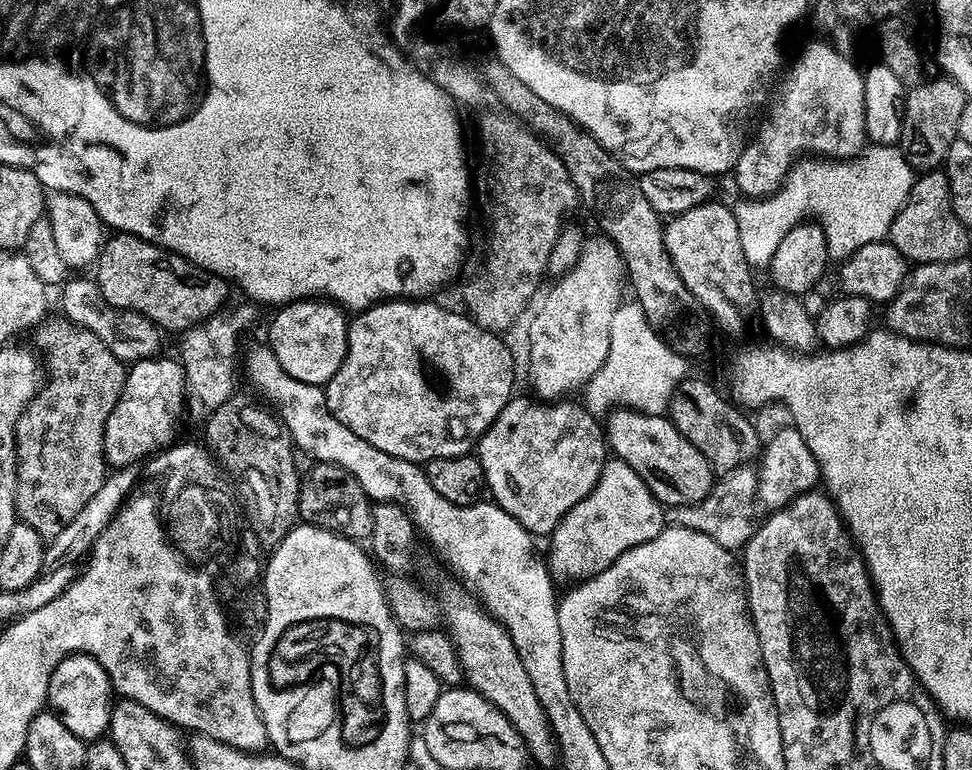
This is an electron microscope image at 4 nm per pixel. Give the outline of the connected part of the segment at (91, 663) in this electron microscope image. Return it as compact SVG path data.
M70 654L54 670L50 678L48 695L46 697L51 711L60 717L60 721L79 740L91 742L101 739L108 731L108 723L112 717L114 703L114 689L108 681L106 670L93 656L83 654Z

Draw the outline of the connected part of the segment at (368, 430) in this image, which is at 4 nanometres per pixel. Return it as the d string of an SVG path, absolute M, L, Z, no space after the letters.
M397 298L374 304L363 312L355 313L348 325L348 349L342 358L342 366L328 380L324 388L324 397L328 403L330 414L342 422L358 438L370 442L370 446L378 446L378 450L386 450L399 460L409 460L411 464L427 465L430 460L450 458L471 453L477 447L478 441L485 430L498 418L498 414L513 399L512 383L516 380L516 368L512 365L512 352L500 341L501 337L494 332L485 332L475 320L469 318L463 311L451 312L440 304L428 304L424 298Z

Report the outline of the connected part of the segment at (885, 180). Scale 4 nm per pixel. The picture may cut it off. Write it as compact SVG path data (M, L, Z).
M868 146L843 162L828 163L832 164L815 164L812 160L806 161L805 164L793 163L783 184L771 196L740 198L740 201L734 204L742 254L746 254L746 262L753 270L763 269L768 265L772 261L774 250L778 250L778 242L782 242L782 238L786 238L786 234L790 234L794 226L805 222L820 225L826 236L829 257L836 262L843 262L850 254L854 254L854 250L887 237L898 210L910 194L914 179L914 169L908 165L899 147Z

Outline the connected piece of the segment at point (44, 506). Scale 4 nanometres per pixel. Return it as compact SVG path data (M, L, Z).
M62 314L45 315L38 324L35 325L36 332L36 348L35 351L42 357L42 368L48 371L48 381L39 385L38 391L32 397L24 408L24 412L16 422L16 515L19 523L26 526L34 526L34 530L38 530L38 534L45 538L51 538L62 534L62 530L66 530L66 526L70 526L70 522L74 522L74 517L82 510L82 506L86 506L86 502L90 502L90 498L94 498L94 494L98 494L98 490L102 490L102 482L106 475L106 461L104 458L104 431L106 430L106 422L110 418L110 414L114 410L114 406L118 402L118 398L122 394L122 386L126 375L126 365L124 361L114 358L114 354L110 354L110 350L102 342L102 338L98 338L95 334L90 334L90 330L86 330L82 326L78 326L74 322L70 322Z

